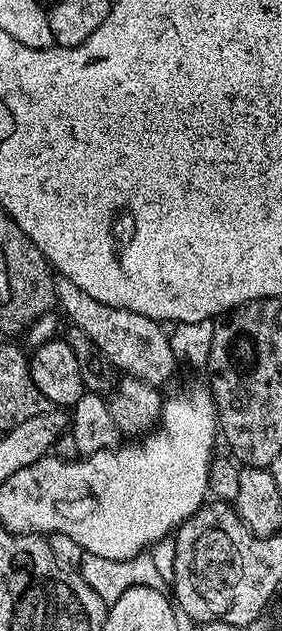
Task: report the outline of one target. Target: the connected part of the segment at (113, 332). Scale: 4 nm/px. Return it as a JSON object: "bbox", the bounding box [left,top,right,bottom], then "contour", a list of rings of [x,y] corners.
{"bbox":[54,277,176,388],"contour":[[[64,277],[55,281],[54,293],[61,313],[66,318],[71,318],[69,321],[73,326],[88,332],[92,344],[100,348],[103,358],[111,367],[119,366],[123,375],[139,378],[159,388],[165,387],[165,382],[174,374],[176,357],[170,347],[170,339],[160,332],[158,323],[148,316],[140,316],[124,308],[100,304],[100,300],[92,300],[88,292],[84,292],[76,284],[72,284],[72,280]]]}

